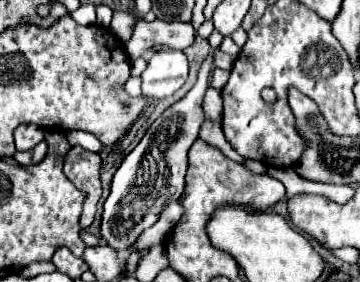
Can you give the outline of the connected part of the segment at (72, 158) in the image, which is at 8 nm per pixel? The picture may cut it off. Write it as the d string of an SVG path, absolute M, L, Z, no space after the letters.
M71 147L65 155L65 175L71 179L73 185L79 187L79 191L85 191L85 203L81 213L81 227L87 229L93 223L97 201L101 197L101 157L99 153L87 151L83 147Z

